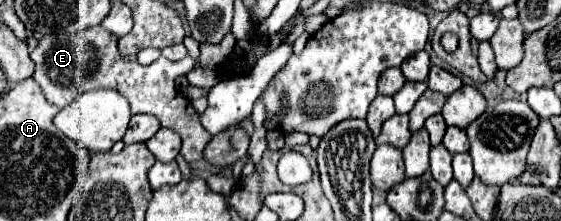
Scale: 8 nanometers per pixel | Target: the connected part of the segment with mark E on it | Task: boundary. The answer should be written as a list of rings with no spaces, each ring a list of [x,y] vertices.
[[[101,26],[87,28],[85,36],[47,34],[39,40],[39,46],[29,52],[31,60],[35,62],[33,80],[41,86],[45,98],[59,108],[69,106],[79,94],[89,90],[117,90],[129,100],[133,114],[153,114],[157,116],[161,126],[171,128],[181,136],[181,154],[189,164],[201,160],[205,146],[211,140],[211,134],[201,126],[199,114],[191,108],[189,100],[175,86],[175,78],[181,74],[189,74],[197,66],[197,62],[191,56],[185,56],[177,62],[161,56],[151,66],[141,66],[137,60],[129,60],[119,54],[117,40],[119,38],[115,34],[101,30]]]

